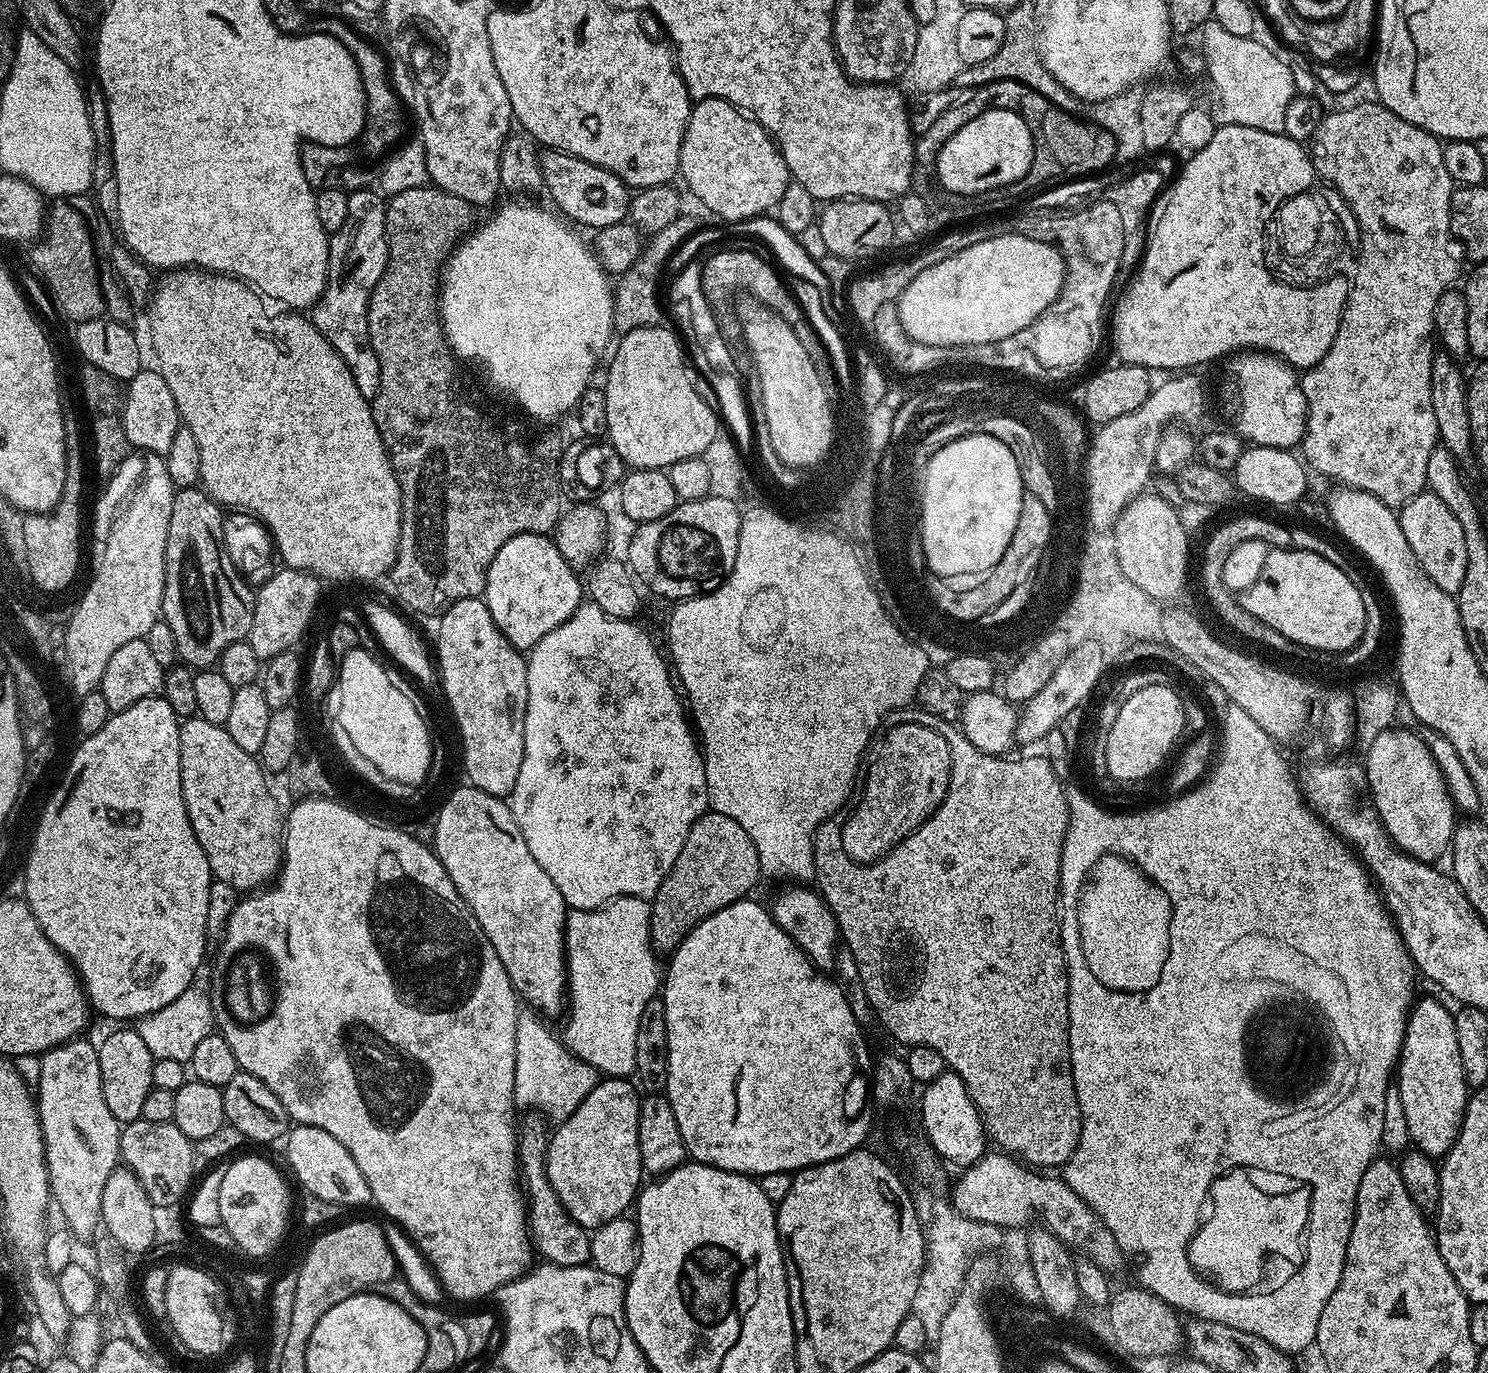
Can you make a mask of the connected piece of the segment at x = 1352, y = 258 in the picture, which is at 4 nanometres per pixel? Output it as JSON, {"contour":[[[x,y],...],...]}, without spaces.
{"contour":[[[1324,198],[1318,200],[1320,208],[1321,226],[1318,230],[1318,238],[1312,250],[1300,257],[1290,257],[1282,250],[1280,241],[1281,229],[1277,217],[1272,217],[1263,227],[1264,261],[1273,275],[1287,283],[1295,284],[1297,287],[1312,287],[1321,284],[1322,281],[1332,277],[1351,275],[1356,269],[1356,250],[1348,240],[1348,228],[1344,225],[1345,211],[1341,210],[1330,200]]]}

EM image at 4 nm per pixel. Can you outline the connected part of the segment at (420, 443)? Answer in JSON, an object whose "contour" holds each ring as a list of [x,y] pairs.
{"contour":[[[425,186],[414,190],[402,190],[402,194],[391,197],[386,204],[386,238],[388,239],[388,261],[383,278],[378,282],[374,294],[370,298],[368,307],[368,337],[374,346],[374,354],[378,354],[378,366],[380,367],[380,389],[378,394],[370,401],[372,405],[372,417],[382,434],[382,442],[388,447],[388,457],[392,463],[392,469],[396,471],[400,497],[402,498],[402,514],[400,515],[400,541],[398,542],[398,554],[392,564],[390,581],[396,587],[400,600],[408,608],[416,612],[444,613],[454,602],[462,602],[462,598],[483,597],[486,578],[490,570],[490,562],[494,562],[494,554],[510,542],[518,534],[527,532],[551,533],[562,517],[560,508],[560,492],[562,493],[562,481],[558,475],[560,470],[560,458],[564,454],[565,441],[560,441],[556,436],[544,436],[533,444],[527,444],[524,440],[511,440],[504,432],[499,432],[474,405],[468,401],[464,388],[456,384],[456,367],[458,361],[452,355],[452,347],[448,345],[448,339],[444,337],[444,329],[440,326],[440,306],[438,303],[438,285],[442,275],[442,269],[452,254],[453,248],[472,231],[473,205],[467,204],[462,198],[442,190],[438,186]]]}

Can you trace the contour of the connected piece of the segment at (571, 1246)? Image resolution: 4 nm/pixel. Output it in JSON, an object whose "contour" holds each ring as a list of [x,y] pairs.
{"contour":[[[535,1110],[529,1111],[527,1115],[529,1116],[525,1120],[523,1117],[522,1123],[518,1128],[516,1154],[520,1157],[520,1175],[528,1205],[528,1230],[532,1234],[535,1251],[539,1255],[541,1252],[544,1255],[543,1259],[549,1264],[557,1264],[558,1266],[582,1266],[583,1264],[589,1263],[592,1258],[590,1254],[590,1242],[592,1238],[589,1229],[582,1227],[578,1222],[574,1222],[574,1218],[570,1218],[570,1214],[566,1210],[566,1206],[562,1206],[558,1194],[554,1194],[554,1186],[550,1186],[550,1178],[548,1177],[547,1170],[550,1128],[546,1123],[545,1117]]]}

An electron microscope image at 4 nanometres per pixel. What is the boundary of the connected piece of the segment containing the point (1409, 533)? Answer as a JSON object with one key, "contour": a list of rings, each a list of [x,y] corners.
{"contour":[[[1422,491],[1398,512],[1399,525],[1420,568],[1443,592],[1454,596],[1466,578],[1466,538],[1458,518],[1437,495]]]}

